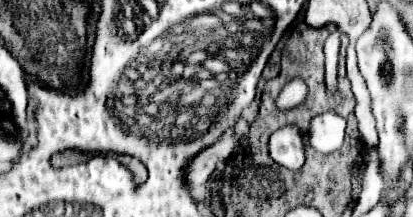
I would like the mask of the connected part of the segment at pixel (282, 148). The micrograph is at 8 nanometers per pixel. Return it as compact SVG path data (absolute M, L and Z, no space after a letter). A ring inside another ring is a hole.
M293 125L277 129L269 139L269 155L275 163L299 171L305 163L305 143L301 131Z

